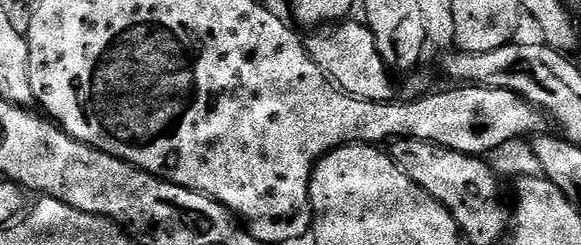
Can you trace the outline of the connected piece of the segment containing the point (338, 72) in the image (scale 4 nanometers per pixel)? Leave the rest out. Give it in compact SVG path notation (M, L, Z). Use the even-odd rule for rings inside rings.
M344 20L330 28L319 28L306 35L309 56L327 73L327 77L354 98L370 102L390 102L396 97L395 86L391 83L392 71L381 60L377 52L375 37L362 21Z

